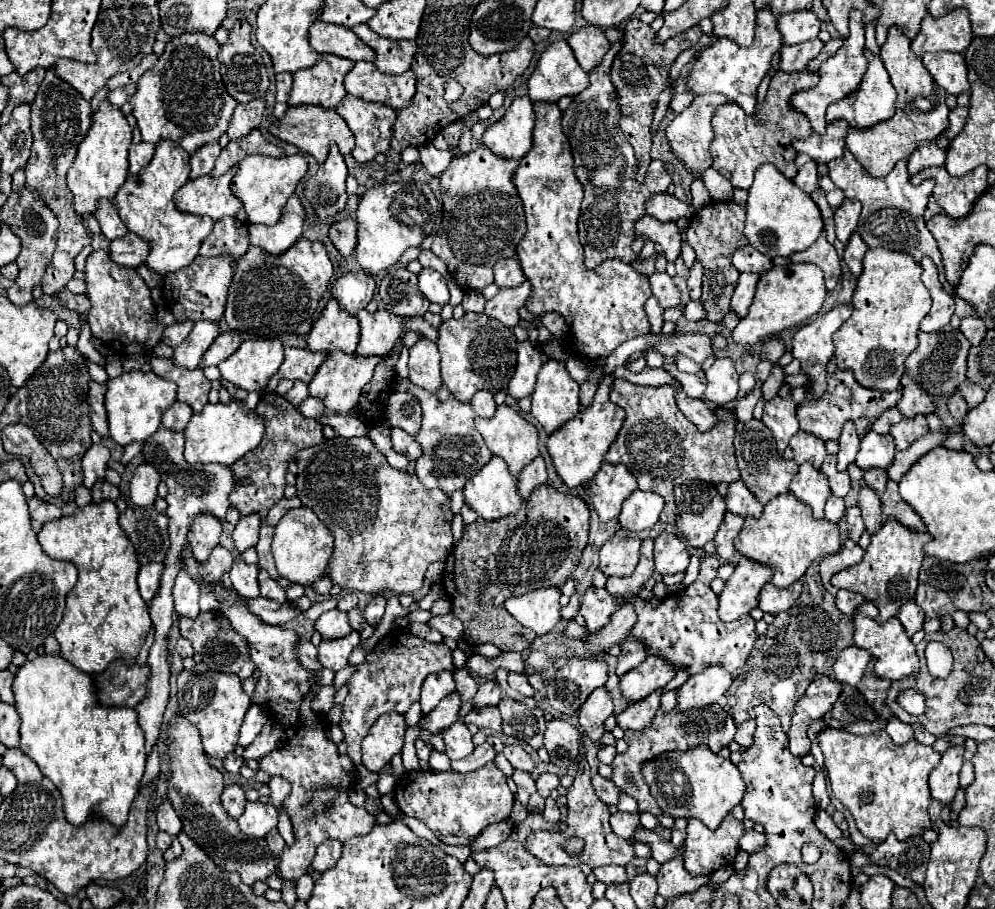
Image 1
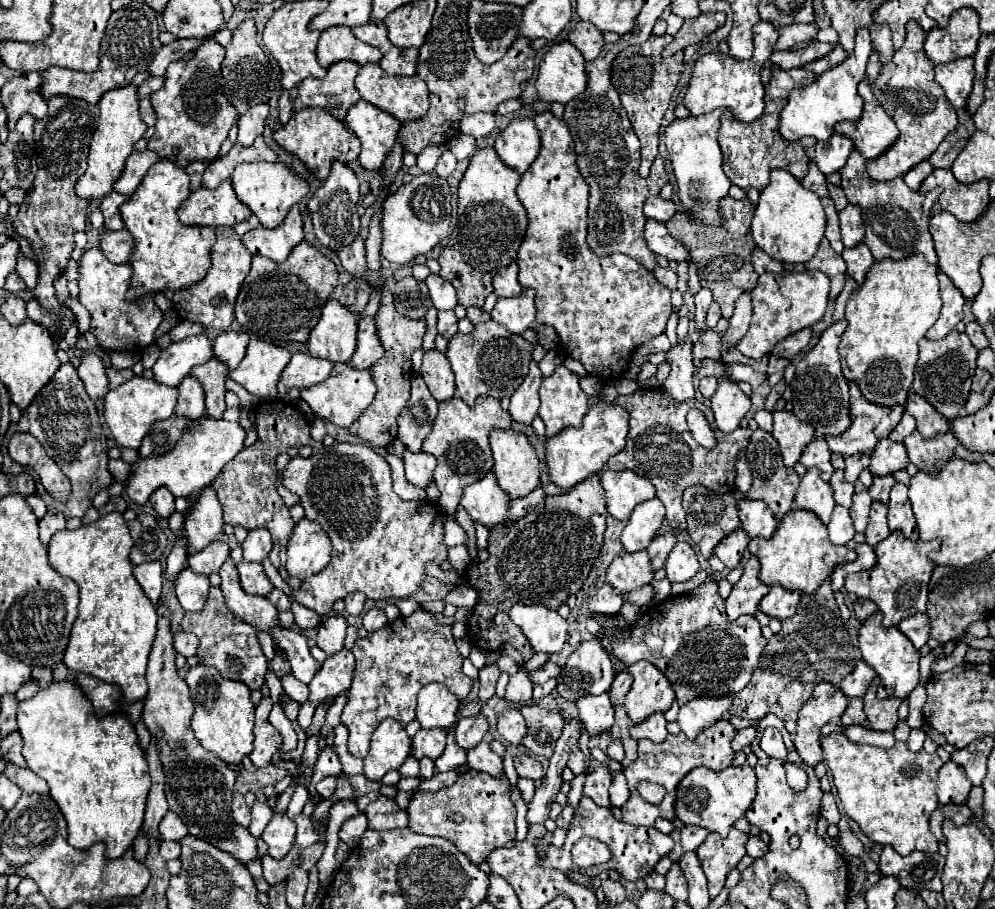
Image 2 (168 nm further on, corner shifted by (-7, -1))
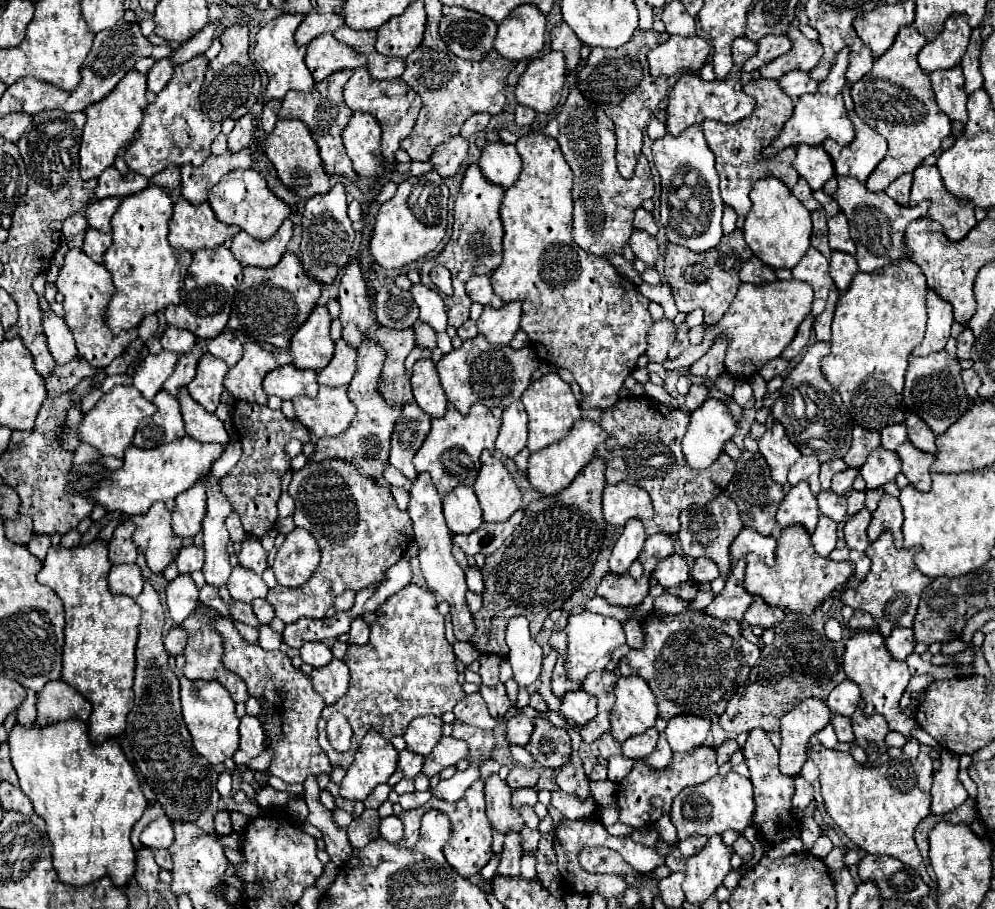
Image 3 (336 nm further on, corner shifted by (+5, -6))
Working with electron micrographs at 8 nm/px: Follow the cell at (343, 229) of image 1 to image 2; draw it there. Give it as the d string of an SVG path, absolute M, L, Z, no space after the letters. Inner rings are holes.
M357 237L351 245L343 247L341 253L337 253L337 257L341 259L341 265L347 273L351 273L355 279L367 281L367 267L365 267L365 239Z

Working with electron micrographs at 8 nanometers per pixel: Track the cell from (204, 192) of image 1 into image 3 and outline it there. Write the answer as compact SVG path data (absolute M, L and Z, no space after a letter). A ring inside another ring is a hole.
M179 198L179 202L175 202L173 206L167 240L173 248L195 252L201 248L213 248L217 244L223 244L239 230L241 228L227 226L217 220L209 202L193 206L191 202L185 202L185 198Z

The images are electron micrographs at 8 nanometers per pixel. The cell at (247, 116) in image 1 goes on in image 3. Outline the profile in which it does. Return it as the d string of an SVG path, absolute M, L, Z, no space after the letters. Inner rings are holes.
M245 114L243 118L237 120L233 132L229 134L229 140L227 140L229 150L231 152L241 152L243 148L249 146L251 136L253 136L253 116L251 114Z

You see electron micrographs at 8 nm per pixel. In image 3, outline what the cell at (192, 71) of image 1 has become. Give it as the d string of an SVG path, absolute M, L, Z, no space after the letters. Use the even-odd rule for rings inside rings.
M201 54L191 62L175 66L173 78L157 94L157 100L143 110L143 122L139 126L139 138L123 154L129 170L153 178L167 166L201 166L211 156L211 142L219 136L221 124L211 122L201 110L199 94L209 60Z

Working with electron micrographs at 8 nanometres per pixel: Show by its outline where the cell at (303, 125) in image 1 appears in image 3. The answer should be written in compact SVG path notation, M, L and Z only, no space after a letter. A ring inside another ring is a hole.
M277 120L275 130L261 142L267 158L273 162L279 180L295 190L301 198L311 198L315 194L325 194L331 188L331 174L325 172L325 166L319 156L319 146L315 144L309 128L301 120Z

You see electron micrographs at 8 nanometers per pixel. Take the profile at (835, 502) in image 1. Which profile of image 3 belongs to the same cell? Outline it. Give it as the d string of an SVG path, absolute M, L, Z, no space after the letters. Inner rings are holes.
M821 516L815 532L811 534L811 540L819 556L829 556L837 544L837 522L827 516Z

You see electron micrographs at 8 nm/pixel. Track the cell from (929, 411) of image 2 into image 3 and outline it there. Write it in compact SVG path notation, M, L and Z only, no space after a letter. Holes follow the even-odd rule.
M907 412L905 414L905 426L907 426L907 436L909 436L909 442L923 450L923 452L937 452L937 446L935 446L935 434L929 430L929 426L917 418L917 414L913 412Z

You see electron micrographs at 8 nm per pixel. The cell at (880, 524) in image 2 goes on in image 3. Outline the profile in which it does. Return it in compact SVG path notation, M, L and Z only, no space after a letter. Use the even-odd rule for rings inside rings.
M867 508L859 510L853 518L847 520L843 532L845 532L845 542L847 542L847 548L853 548L853 550L859 550L859 552L865 552L869 548L869 538L867 538L867 526L871 522L871 512Z

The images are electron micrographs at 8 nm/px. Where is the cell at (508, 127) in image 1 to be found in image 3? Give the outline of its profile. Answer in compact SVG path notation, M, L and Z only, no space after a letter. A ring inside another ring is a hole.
M493 142L483 148L479 166L487 180L501 184L503 188L509 188L519 178L521 158L513 144Z

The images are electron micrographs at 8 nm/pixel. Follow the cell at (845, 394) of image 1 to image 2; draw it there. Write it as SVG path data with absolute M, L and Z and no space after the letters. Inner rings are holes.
M849 383L851 387L851 427L847 433L839 435L839 437L827 437L827 445L833 453L841 453L841 455L871 455L871 451L875 449L877 441L889 437L889 433L895 429L895 425L899 423L901 415L903 415L903 407L879 407L879 405L871 405L869 401L865 401L865 397L861 395L859 387L855 383Z

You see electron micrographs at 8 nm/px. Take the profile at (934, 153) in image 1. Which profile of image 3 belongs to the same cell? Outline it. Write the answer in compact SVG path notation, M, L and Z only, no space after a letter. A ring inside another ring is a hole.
M903 174L899 176L893 184L887 186L887 194L897 202L897 204L909 204L909 192L911 192L911 182L913 182L913 174Z

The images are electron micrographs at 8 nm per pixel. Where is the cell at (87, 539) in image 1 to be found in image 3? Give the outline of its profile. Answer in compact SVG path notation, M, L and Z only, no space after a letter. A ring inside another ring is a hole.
M93 540L73 548L51 546L37 574L39 584L49 586L63 598L67 624L61 678L93 704L89 734L97 742L115 738L125 730L125 718L133 708L135 644L141 622L141 608L135 600L109 590L109 570L109 542Z

